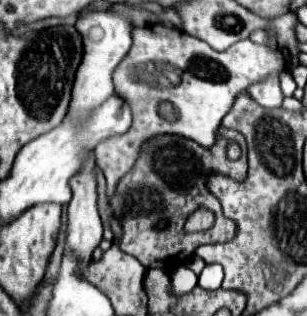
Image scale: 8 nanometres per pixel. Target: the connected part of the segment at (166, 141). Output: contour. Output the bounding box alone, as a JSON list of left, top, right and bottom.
[110,127,246,269]

